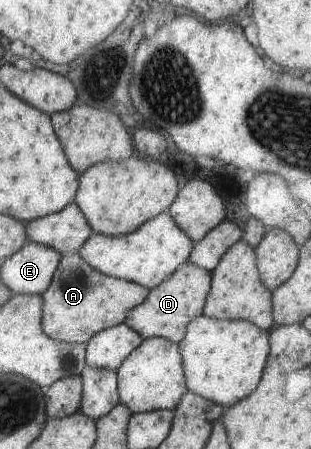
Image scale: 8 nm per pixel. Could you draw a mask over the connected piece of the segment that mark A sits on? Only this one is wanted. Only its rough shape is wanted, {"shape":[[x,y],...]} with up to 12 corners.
{"shape":[[79,251],[44,292],[44,329],[81,344],[123,323],[150,289]]}

